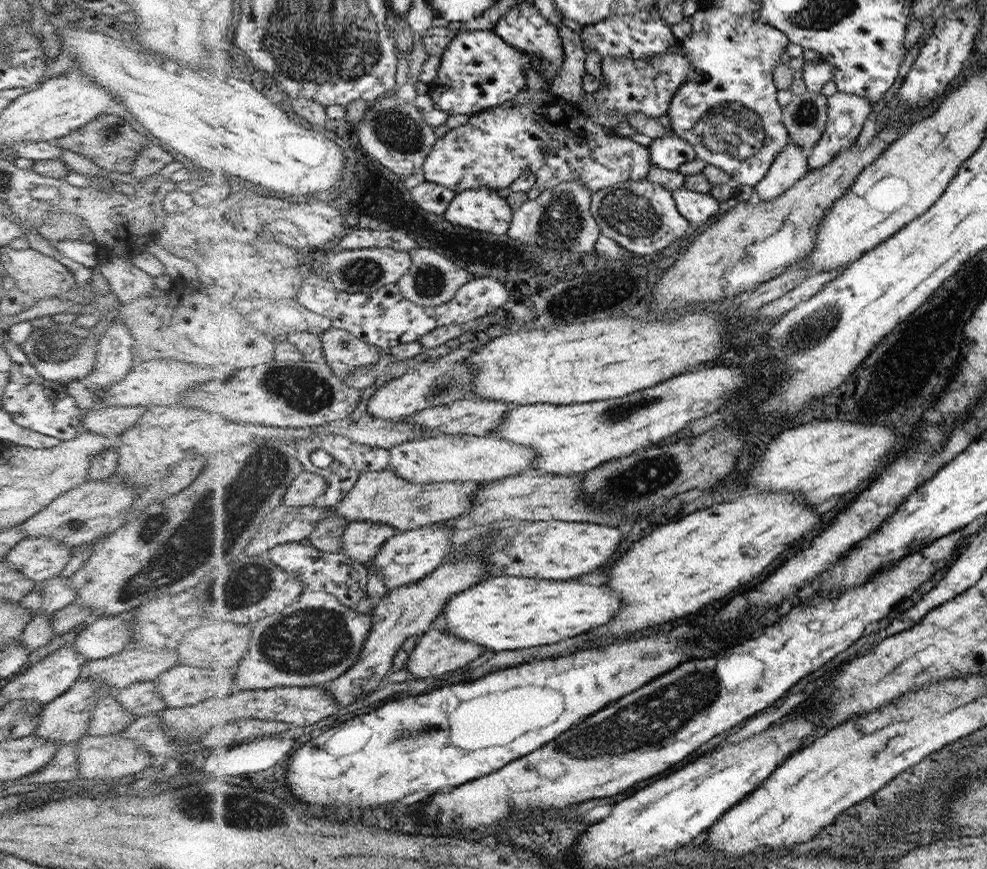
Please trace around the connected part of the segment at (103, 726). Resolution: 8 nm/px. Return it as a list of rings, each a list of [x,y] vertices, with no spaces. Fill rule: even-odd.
[[[108,694],[98,699],[93,706],[87,734],[108,736],[128,727],[135,718],[120,704],[115,695]]]

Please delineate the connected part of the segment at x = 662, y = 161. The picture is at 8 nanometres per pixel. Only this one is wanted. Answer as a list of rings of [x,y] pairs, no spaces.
[[[669,129],[669,134],[654,138],[649,146],[651,162],[662,170],[677,171],[678,166],[695,158],[693,145]]]

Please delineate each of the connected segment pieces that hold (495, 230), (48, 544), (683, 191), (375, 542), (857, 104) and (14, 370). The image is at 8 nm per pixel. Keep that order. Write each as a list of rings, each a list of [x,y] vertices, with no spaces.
[[[480,187],[458,193],[446,216],[462,228],[500,236],[511,226],[512,210],[498,190]]]
[[[43,536],[21,538],[4,559],[10,568],[38,583],[59,576],[71,556],[70,546]]]
[[[684,186],[672,194],[676,198],[677,209],[694,227],[702,226],[720,210],[720,202],[710,194],[691,192]]]
[[[353,521],[343,534],[343,552],[368,564],[398,532],[393,525],[378,521]]]
[[[837,92],[828,97],[828,126],[824,134],[813,148],[812,154],[807,158],[809,170],[826,167],[841,150],[850,148],[856,142],[868,114],[874,110],[874,105],[865,96],[856,96],[848,92]]]
[[[8,335],[5,336],[4,346],[12,359],[12,366],[8,384],[4,388],[5,393],[1,396],[3,409],[8,411],[16,424],[24,428],[52,436],[61,441],[76,438],[82,429],[82,418],[85,411],[76,405],[72,396],[68,395],[66,385],[42,378],[20,345],[14,343]]]

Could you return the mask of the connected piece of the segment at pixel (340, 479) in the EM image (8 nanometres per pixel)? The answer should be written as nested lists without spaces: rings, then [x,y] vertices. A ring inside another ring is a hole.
[[[336,432],[328,434],[316,433],[309,439],[302,439],[298,444],[299,458],[304,464],[305,470],[315,472],[320,476],[325,476],[329,482],[328,492],[325,494],[326,506],[334,506],[341,503],[357,486],[357,482],[367,472],[389,469],[391,452],[384,447],[373,447],[356,442],[353,438],[346,435],[337,435]],[[316,450],[325,450],[334,457],[334,464],[327,469],[320,469],[312,462],[312,454]]]

